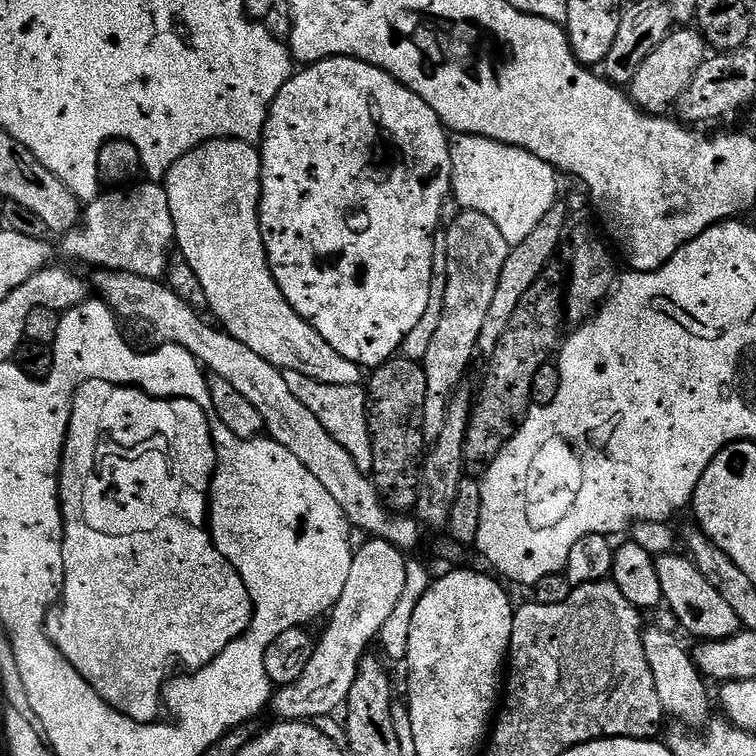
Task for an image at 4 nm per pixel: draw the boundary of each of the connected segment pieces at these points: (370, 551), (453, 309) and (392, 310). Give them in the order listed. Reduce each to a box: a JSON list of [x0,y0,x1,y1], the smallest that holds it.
[[269,538,407,723],[422,210,510,442],[258,56,452,370]]

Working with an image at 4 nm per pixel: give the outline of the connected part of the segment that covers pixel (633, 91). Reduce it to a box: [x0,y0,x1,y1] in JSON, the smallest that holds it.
[626,30,706,116]

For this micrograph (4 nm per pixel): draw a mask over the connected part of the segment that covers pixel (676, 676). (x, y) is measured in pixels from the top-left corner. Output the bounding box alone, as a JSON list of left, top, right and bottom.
[644,627,709,726]

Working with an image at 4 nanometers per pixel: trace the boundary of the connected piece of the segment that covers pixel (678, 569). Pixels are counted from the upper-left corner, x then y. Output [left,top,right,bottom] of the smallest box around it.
[655,554,742,641]

